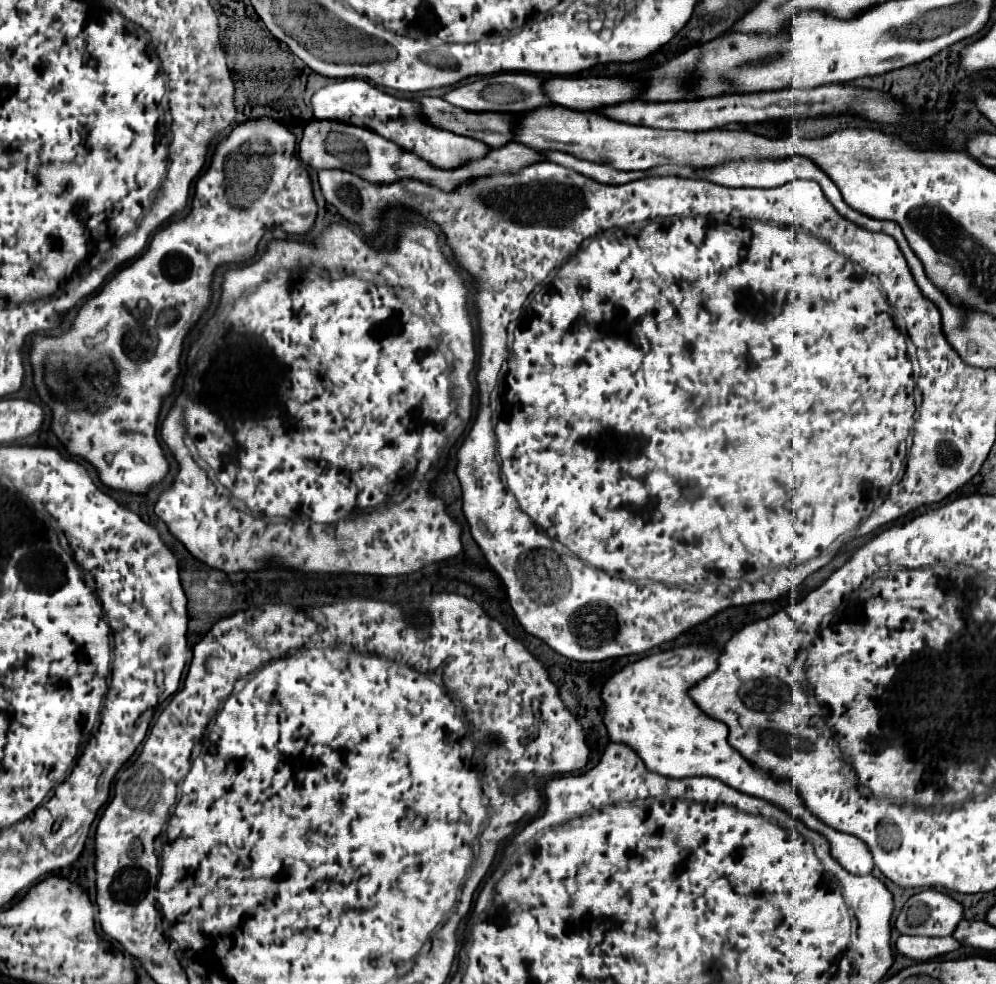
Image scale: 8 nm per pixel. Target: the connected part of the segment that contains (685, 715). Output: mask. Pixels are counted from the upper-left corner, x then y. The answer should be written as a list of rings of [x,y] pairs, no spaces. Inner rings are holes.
[[[687,644],[679,648],[660,651],[627,664],[615,672],[607,686],[603,686],[603,724],[607,726],[609,738],[613,742],[623,742],[633,746],[633,750],[643,758],[647,770],[657,772],[667,778],[687,778],[687,776],[711,776],[729,784],[743,794],[763,798],[771,804],[785,808],[795,818],[803,820],[811,830],[821,832],[831,842],[831,854],[841,862],[851,874],[871,874],[873,858],[867,844],[851,834],[843,834],[819,818],[815,818],[795,786],[785,780],[777,780],[761,768],[755,768],[747,758],[743,758],[727,740],[727,726],[719,720],[709,718],[687,694],[697,682],[707,678],[717,670],[717,660],[721,652],[709,644]]]

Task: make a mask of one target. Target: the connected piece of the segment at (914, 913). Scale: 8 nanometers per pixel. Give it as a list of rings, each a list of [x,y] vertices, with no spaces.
[[[939,890],[911,896],[897,916],[895,928],[909,936],[951,936],[963,918],[963,906]]]

